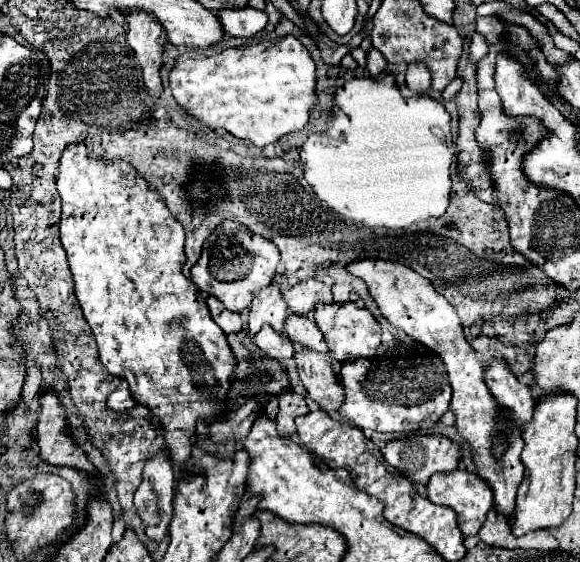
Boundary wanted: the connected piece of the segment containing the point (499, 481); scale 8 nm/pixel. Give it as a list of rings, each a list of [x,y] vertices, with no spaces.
[[[363,258],[363,260],[355,260],[355,262],[347,264],[347,270],[367,284],[381,314],[395,328],[405,330],[405,334],[409,334],[417,342],[425,344],[431,352],[435,352],[445,362],[447,372],[449,372],[449,382],[453,388],[451,408],[457,418],[455,426],[457,426],[459,434],[469,440],[469,444],[473,448],[473,458],[475,458],[477,470],[489,482],[489,486],[495,494],[495,510],[503,516],[511,516],[511,512],[515,508],[515,494],[523,480],[523,464],[521,464],[519,456],[521,456],[521,450],[525,444],[521,440],[521,432],[511,426],[511,430],[507,430],[509,448],[505,450],[503,458],[495,460],[491,456],[491,450],[489,450],[491,434],[501,424],[499,414],[503,414],[503,410],[497,406],[495,398],[491,396],[489,388],[485,386],[483,366],[481,366],[475,350],[467,344],[467,340],[463,336],[463,326],[461,326],[461,320],[459,320],[455,308],[445,300],[445,296],[441,296],[431,286],[431,282],[427,278],[419,276],[405,264],[389,262],[389,260],[381,260],[381,258]]]

